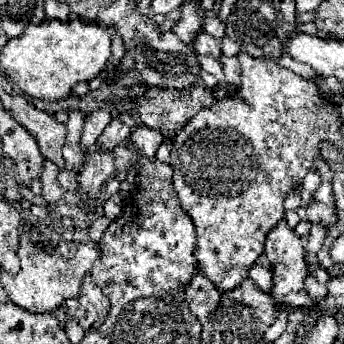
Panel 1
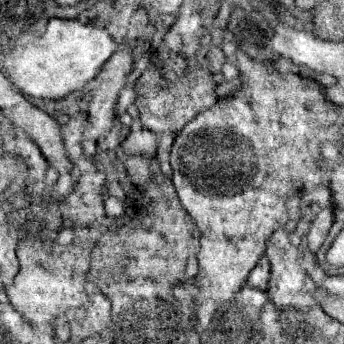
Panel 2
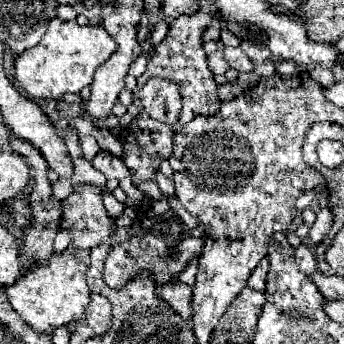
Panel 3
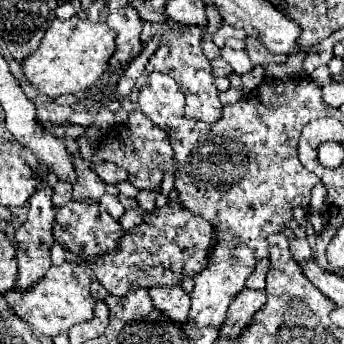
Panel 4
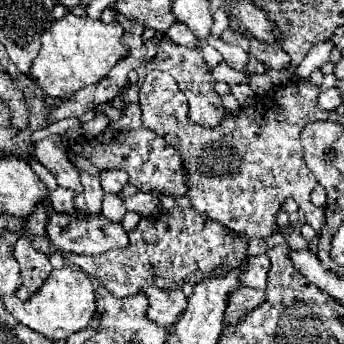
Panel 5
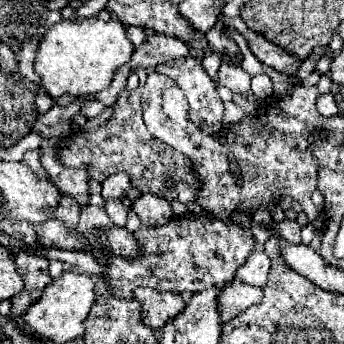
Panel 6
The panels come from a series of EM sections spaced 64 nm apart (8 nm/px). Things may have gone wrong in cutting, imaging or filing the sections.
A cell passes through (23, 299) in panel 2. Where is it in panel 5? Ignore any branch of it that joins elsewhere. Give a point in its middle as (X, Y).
(66, 304)

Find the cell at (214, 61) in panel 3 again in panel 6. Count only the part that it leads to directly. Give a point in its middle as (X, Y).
(235, 78)

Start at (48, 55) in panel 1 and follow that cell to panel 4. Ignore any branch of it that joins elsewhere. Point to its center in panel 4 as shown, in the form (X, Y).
(74, 54)

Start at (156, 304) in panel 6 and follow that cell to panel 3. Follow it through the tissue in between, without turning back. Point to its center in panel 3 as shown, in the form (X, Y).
(180, 297)

